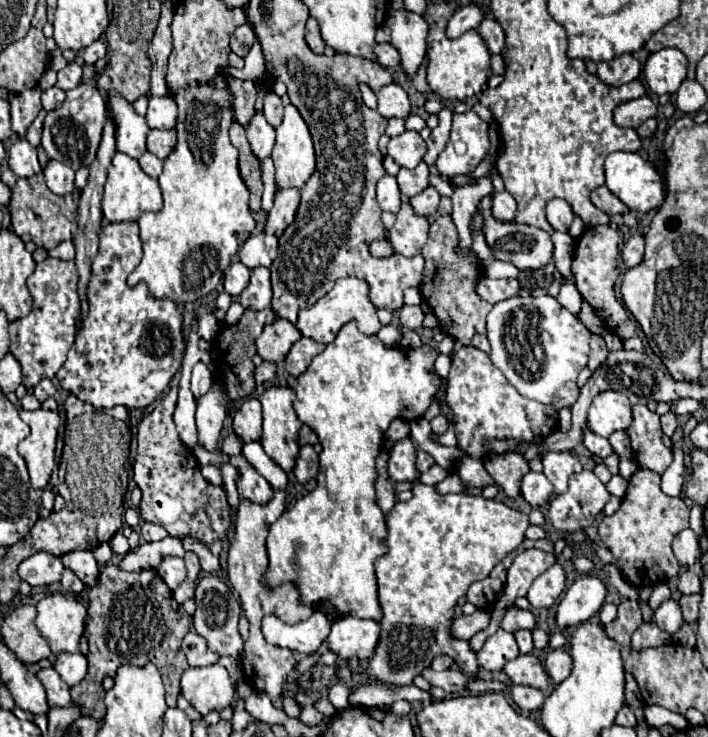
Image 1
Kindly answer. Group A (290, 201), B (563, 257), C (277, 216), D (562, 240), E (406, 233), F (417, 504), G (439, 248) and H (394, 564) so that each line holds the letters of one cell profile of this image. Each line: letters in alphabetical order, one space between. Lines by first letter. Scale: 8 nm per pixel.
A C
B D
E
F H
G

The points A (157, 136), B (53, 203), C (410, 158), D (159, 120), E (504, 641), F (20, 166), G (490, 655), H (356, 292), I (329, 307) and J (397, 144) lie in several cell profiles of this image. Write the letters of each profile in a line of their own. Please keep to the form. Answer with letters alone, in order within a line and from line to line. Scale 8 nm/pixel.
A
B
C J
D
E G
F
H I

